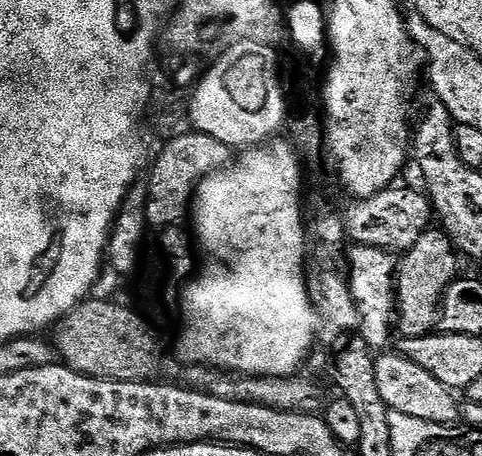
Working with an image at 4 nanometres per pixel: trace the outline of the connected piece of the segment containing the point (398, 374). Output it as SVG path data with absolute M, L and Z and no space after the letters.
M387 354L377 356L375 380L379 385L379 395L390 412L411 414L411 418L423 418L423 422L436 424L456 425L462 419L463 404L457 401L458 393L454 389L448 388L439 382L439 378L435 378L435 374L423 370L423 366L411 362L403 355L383 355Z

